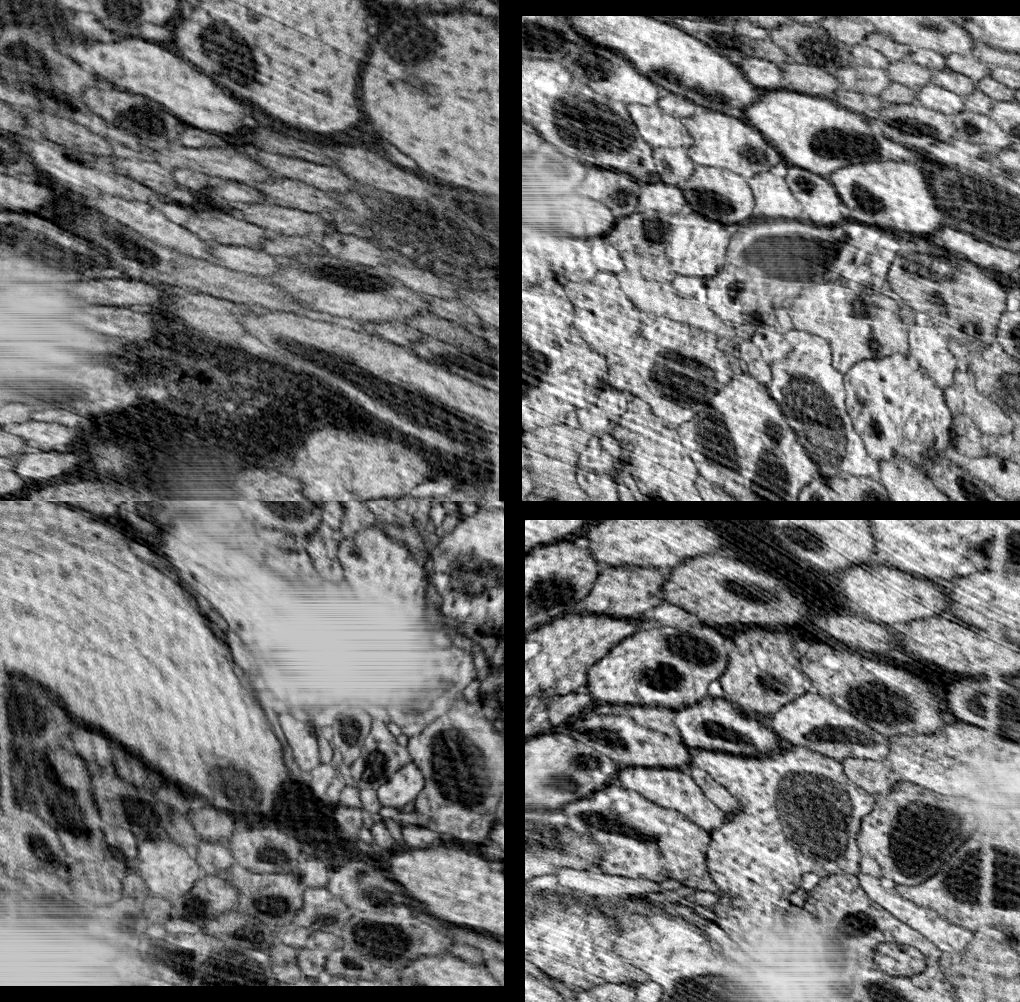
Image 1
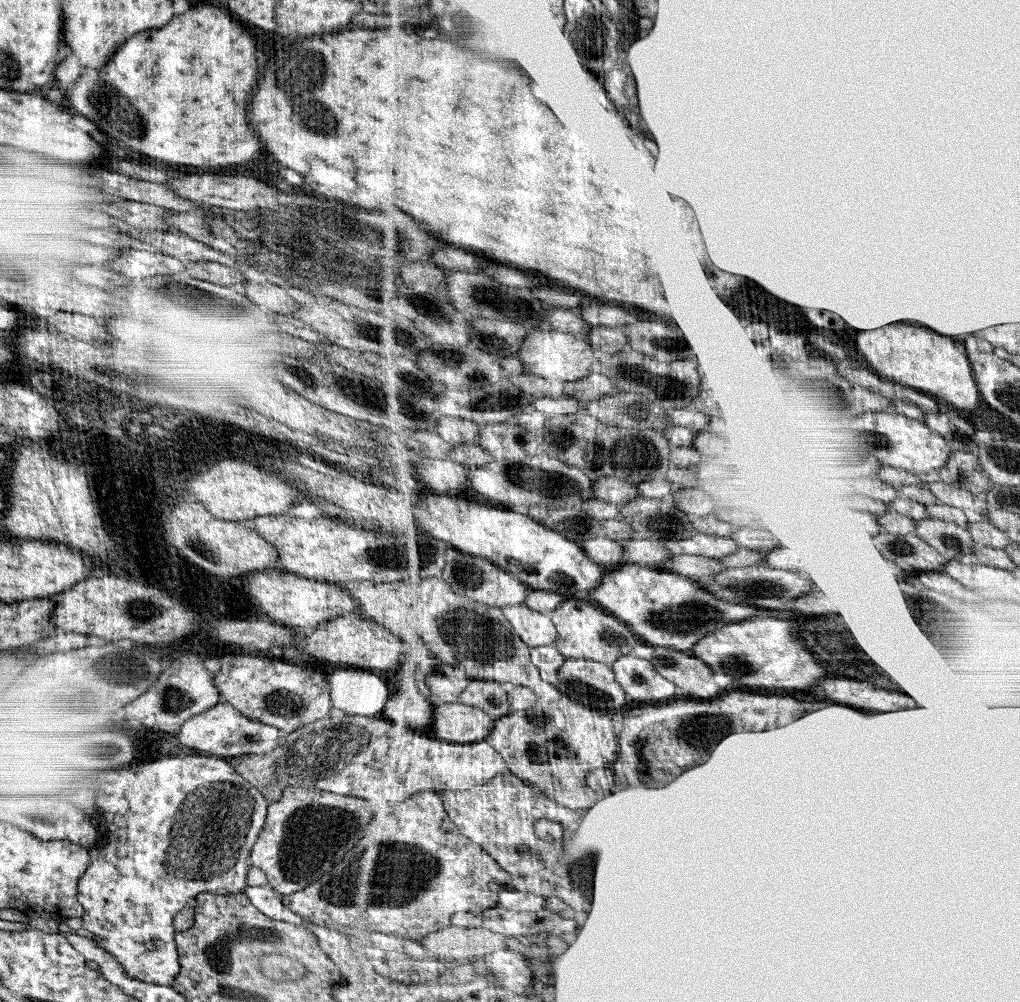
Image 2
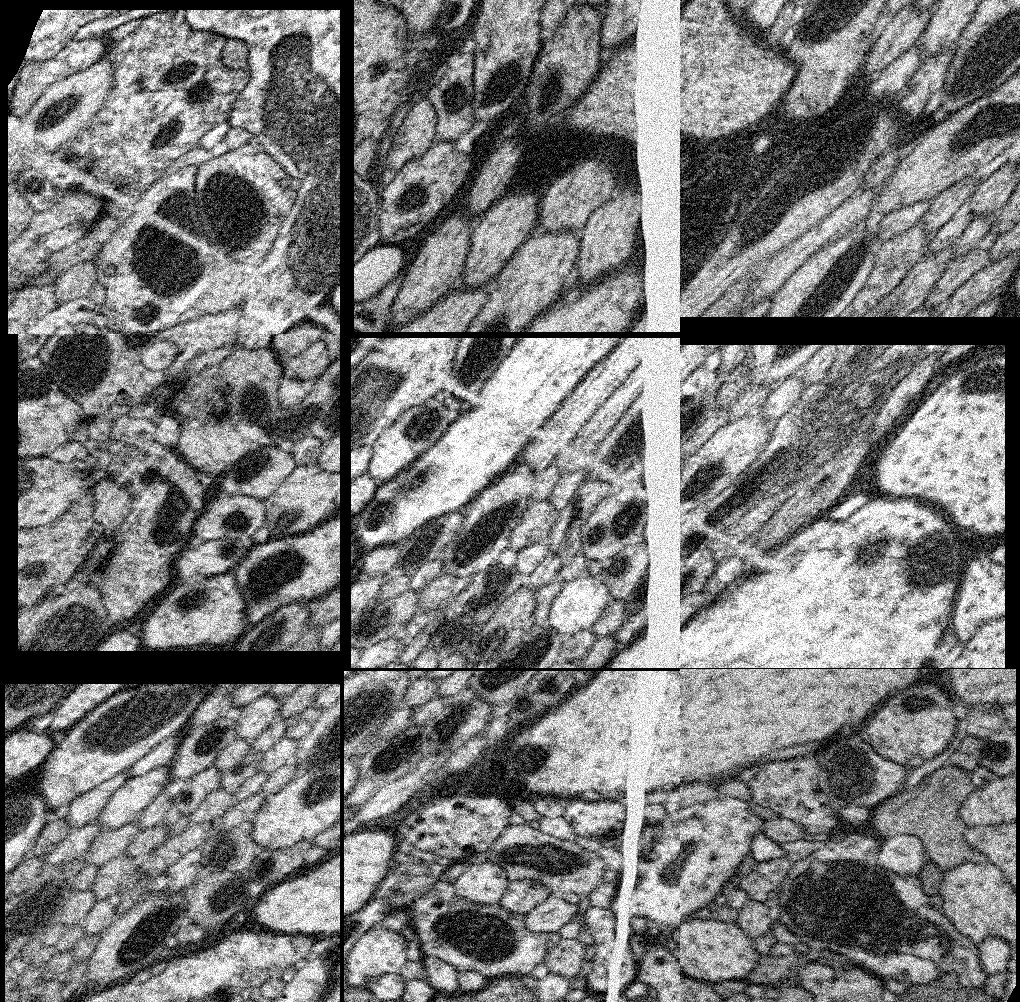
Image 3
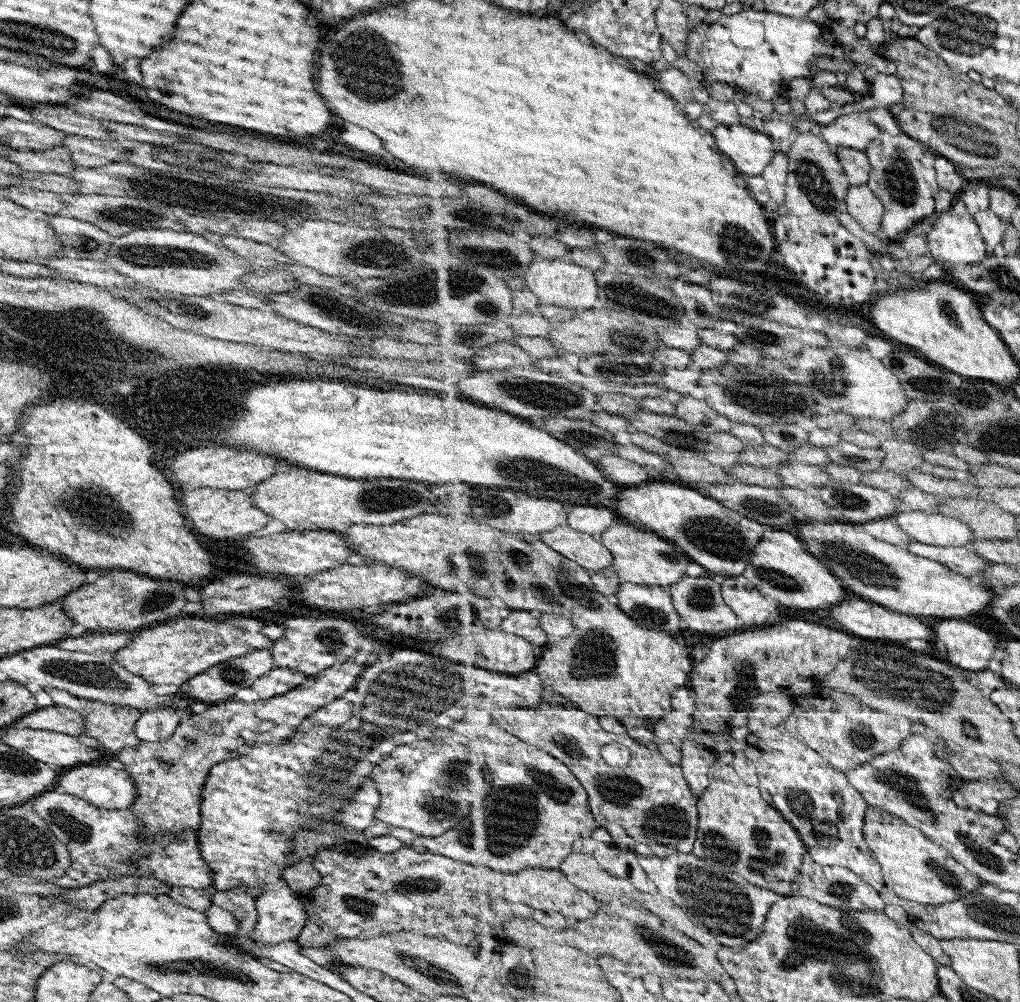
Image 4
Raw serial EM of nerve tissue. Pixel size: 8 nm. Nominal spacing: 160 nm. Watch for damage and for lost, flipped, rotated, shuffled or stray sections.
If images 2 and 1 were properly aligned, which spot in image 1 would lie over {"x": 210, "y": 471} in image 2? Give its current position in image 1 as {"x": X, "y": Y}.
{"x": 291, "y": 453}

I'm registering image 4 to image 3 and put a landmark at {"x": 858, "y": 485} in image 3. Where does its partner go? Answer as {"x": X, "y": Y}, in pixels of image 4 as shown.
{"x": 319, "y": 132}

